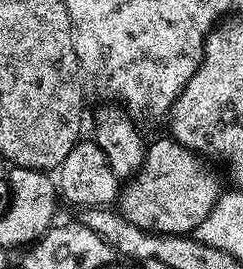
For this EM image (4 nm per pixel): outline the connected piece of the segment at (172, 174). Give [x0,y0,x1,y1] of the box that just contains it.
[120,137,223,236]

